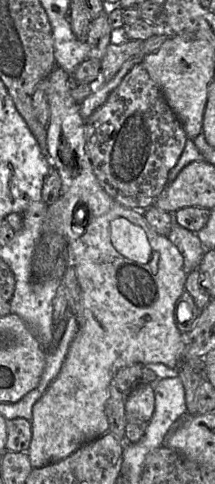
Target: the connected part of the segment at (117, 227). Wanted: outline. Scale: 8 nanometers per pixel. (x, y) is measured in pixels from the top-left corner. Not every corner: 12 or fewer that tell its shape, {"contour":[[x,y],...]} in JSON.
{"contour":[[76,84],[46,92],[48,161],[80,204],[82,324],[33,406],[33,468],[109,432],[118,370],[177,371],[181,253],[101,187]]}

